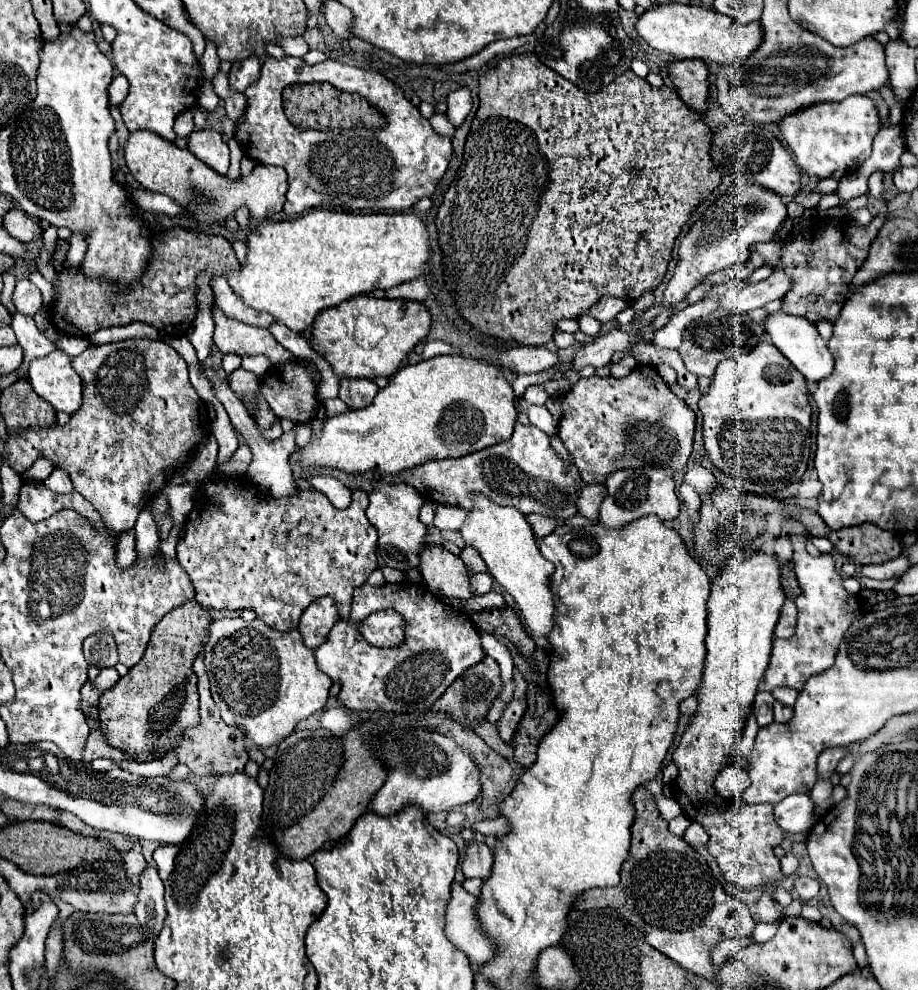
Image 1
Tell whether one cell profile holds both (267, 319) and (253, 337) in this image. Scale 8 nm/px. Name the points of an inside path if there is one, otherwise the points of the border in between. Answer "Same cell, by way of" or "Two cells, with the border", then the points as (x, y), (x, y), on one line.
Two cells, with the border (214, 305), (217, 306), (217, 308), (220, 308), (227, 316), (229, 316), (229, 318), (234, 318), (239, 322), (254, 327), (269, 329)

